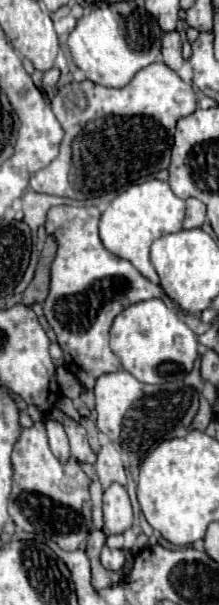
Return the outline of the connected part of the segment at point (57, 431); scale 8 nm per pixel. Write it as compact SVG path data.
M46 420L46 430L48 430L52 454L60 462L68 462L70 460L70 444L68 444L68 438L66 438L66 432L64 432L62 424L56 424L54 420Z

